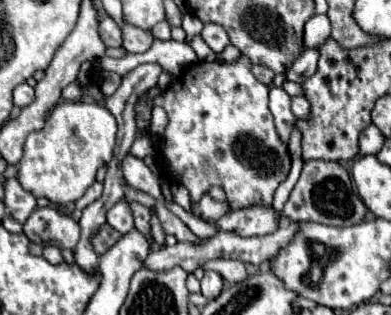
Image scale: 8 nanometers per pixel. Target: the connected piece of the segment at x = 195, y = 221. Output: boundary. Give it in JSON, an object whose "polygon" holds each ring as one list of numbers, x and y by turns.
{"polygon":[[166,203,166,207,168,207,172,213,176,213,176,215,190,227,190,231,192,231,196,237,200,237,200,239,210,239,210,237,214,237,214,233,218,233,218,227,216,227,216,225,210,225,210,223,194,217,192,213,186,213,180,205,176,205,176,203]]}

